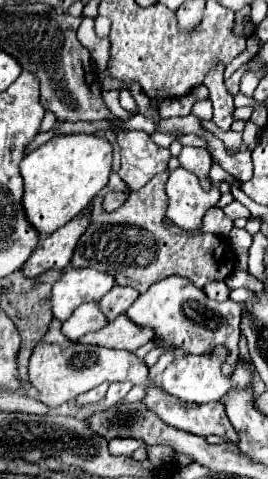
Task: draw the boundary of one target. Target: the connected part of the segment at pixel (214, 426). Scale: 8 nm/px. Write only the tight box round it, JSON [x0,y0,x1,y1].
[144,386,238,442]

